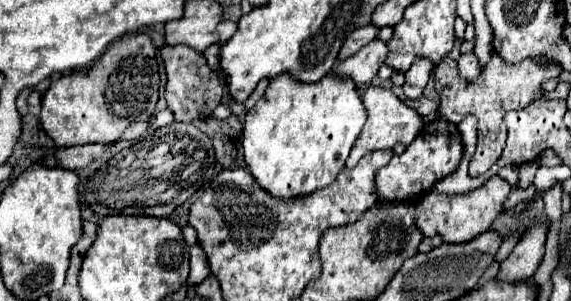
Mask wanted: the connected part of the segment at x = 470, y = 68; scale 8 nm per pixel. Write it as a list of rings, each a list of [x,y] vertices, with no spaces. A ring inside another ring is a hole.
[[[465,53],[459,57],[459,73],[465,77],[465,79],[473,79],[477,77],[477,73],[481,71],[479,67],[479,59],[475,57],[475,53]]]

